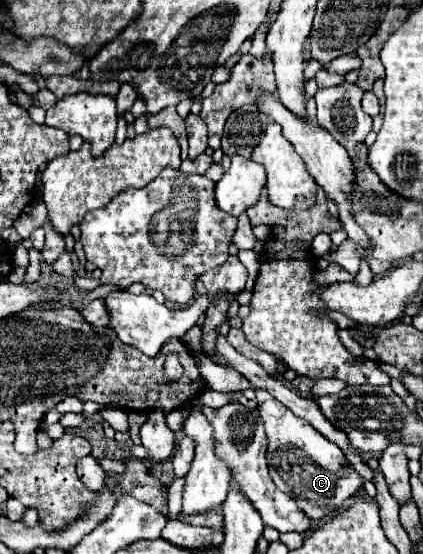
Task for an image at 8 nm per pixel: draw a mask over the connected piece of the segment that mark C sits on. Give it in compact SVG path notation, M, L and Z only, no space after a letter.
M255 389L255 393L269 439L269 475L279 491L291 495L297 503L301 503L303 511L315 521L333 515L349 497L361 495L365 491L365 479L349 465L343 451L335 443L325 439L307 421L293 415L265 389Z

